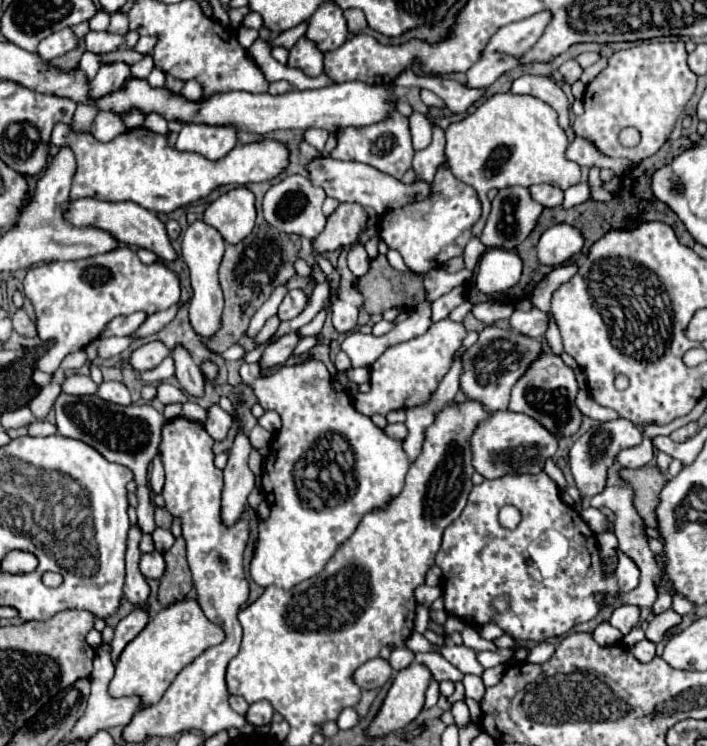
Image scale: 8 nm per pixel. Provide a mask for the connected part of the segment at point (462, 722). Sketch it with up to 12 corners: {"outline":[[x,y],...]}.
{"outline":[[464,699],[452,705],[456,727],[464,729],[472,723]]}

